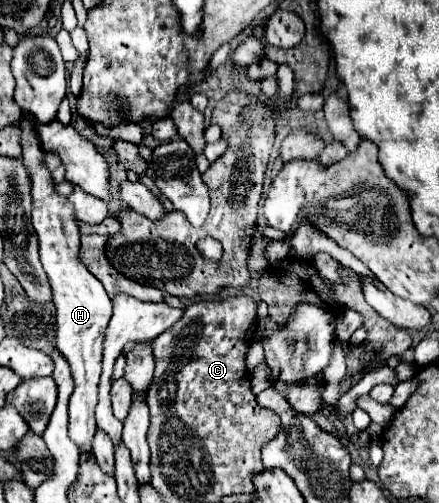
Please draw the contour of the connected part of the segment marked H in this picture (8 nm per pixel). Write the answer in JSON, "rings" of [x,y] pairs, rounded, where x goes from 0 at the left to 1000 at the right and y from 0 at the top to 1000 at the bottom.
{"rings":[[[50,233],[41,241],[41,252],[50,260],[50,272],[46,272],[50,320],[59,336],[68,340],[68,356],[73,356],[73,447],[91,475],[91,519],[114,555],[118,602],[128,610],[132,698],[155,718],[169,761],[173,761],[159,785],[159,805],[155,805],[159,873],[187,897],[210,897],[205,877],[219,857],[214,809],[219,809],[223,757],[228,757],[228,738],[232,738],[232,674],[237,674],[237,654],[246,646],[246,634],[255,626],[255,602],[232,563],[178,515],[182,471],[187,471],[178,435],[169,427],[169,412],[159,412],[159,400],[128,384],[118,344],[96,324],[100,300],[82,268],[77,245],[68,241],[68,233]]]}

